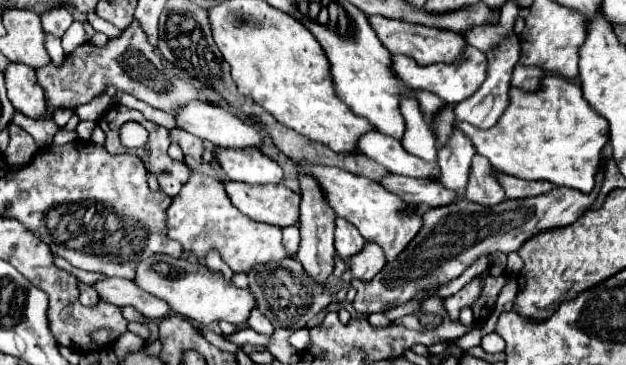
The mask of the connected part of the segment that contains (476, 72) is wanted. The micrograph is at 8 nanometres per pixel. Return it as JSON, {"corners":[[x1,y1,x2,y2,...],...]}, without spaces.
{"corners":[[466,46,466,54,456,64,432,64,432,66,418,66,412,58,396,54,392,56,394,76,412,90,428,90,432,94,438,94,448,104,458,104,472,96,486,78,486,54,476,50,474,46]]}

